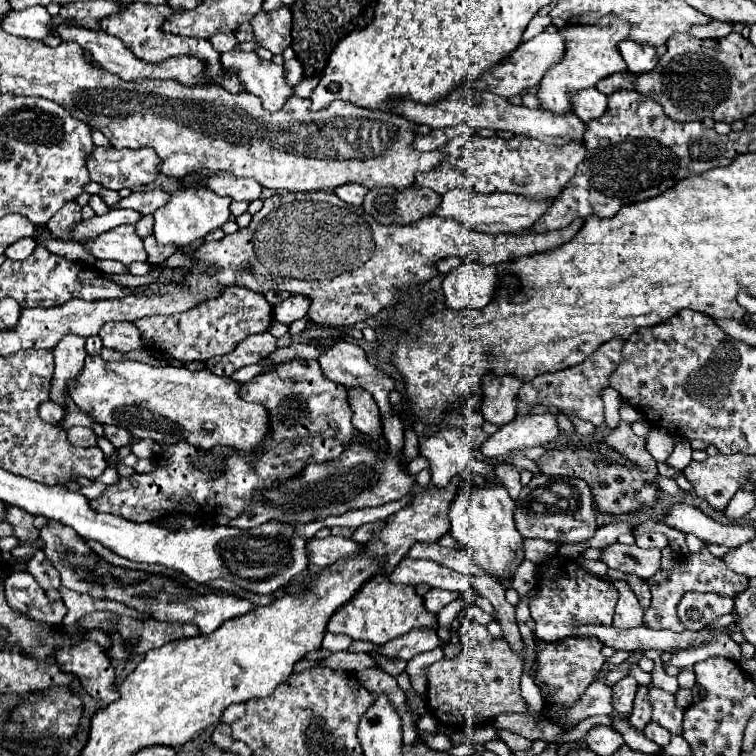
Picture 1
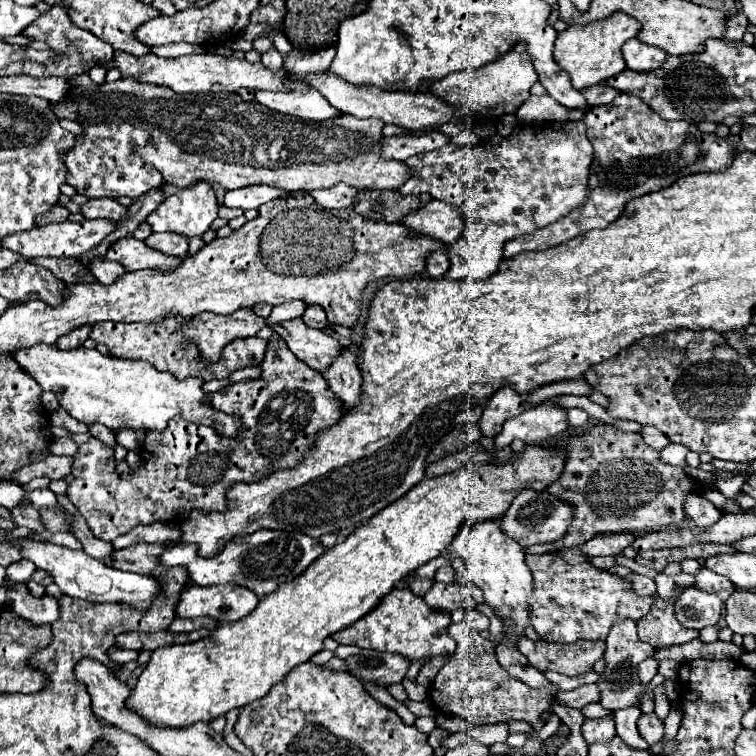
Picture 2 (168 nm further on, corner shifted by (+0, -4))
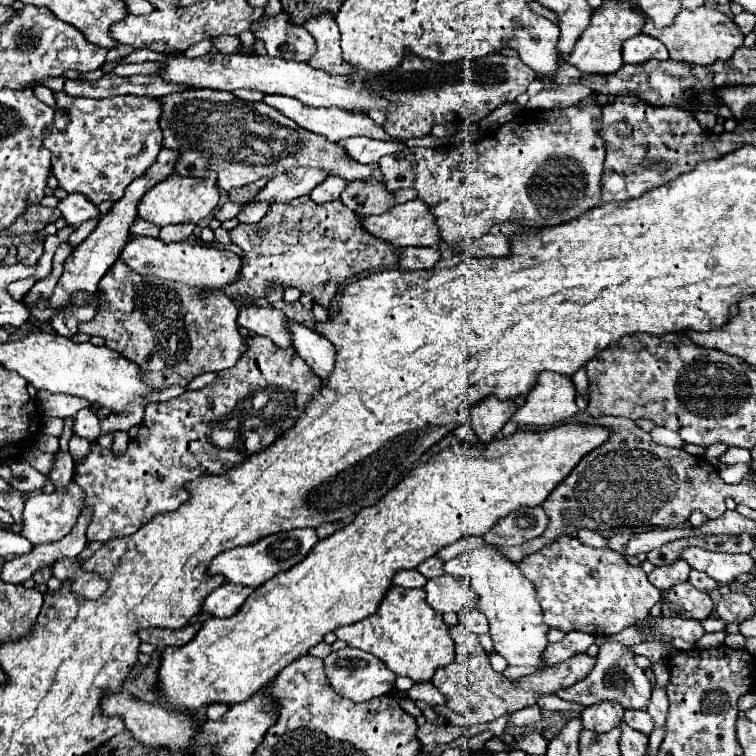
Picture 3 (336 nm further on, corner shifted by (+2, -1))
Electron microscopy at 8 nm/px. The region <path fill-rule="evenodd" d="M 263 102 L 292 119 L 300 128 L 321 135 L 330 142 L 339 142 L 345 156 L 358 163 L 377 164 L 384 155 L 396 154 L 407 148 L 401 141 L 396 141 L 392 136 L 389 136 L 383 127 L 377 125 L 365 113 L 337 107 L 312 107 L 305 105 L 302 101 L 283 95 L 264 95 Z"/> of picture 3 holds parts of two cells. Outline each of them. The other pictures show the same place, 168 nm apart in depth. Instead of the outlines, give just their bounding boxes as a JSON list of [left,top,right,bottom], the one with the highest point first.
[[263,95,393,142],[339,137,407,164]]

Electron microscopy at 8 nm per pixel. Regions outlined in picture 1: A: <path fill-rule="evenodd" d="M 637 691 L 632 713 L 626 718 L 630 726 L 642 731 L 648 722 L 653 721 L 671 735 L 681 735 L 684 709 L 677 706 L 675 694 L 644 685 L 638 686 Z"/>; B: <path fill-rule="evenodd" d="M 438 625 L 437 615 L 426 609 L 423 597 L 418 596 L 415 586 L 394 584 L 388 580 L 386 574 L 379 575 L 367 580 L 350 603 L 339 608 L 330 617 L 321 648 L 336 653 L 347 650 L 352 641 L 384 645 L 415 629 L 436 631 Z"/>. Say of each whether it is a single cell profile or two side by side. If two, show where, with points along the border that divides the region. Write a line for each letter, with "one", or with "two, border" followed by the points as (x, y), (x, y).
A: two, border (649, 687), (647, 694), (651, 707), (651, 720)
B: two, border (327, 631), (345, 633), (353, 640)

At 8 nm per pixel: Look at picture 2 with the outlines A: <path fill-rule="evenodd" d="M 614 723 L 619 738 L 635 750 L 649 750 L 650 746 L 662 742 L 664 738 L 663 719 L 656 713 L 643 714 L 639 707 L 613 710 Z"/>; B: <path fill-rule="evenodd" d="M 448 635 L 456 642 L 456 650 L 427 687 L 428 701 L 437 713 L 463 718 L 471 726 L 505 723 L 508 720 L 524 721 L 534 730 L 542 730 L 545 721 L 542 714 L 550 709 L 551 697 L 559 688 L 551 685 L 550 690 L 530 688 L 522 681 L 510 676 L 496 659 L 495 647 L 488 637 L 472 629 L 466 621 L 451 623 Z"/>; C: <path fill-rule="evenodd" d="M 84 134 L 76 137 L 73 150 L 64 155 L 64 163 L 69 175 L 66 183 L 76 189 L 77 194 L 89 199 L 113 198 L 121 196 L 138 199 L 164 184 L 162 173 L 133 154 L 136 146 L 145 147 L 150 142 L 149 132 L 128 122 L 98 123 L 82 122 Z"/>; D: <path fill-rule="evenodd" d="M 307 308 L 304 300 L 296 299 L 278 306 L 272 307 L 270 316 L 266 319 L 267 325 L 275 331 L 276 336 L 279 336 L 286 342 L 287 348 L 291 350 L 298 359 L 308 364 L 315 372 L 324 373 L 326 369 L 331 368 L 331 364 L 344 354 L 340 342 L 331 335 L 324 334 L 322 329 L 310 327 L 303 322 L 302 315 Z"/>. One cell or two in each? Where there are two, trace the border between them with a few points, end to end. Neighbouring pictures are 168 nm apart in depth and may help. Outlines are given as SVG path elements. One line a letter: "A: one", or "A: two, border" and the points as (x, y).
A: two, border (642, 713), (637, 719), (637, 730), (649, 746)
B: one
C: one
D: two, border (301, 318), (294, 317), (270, 325)

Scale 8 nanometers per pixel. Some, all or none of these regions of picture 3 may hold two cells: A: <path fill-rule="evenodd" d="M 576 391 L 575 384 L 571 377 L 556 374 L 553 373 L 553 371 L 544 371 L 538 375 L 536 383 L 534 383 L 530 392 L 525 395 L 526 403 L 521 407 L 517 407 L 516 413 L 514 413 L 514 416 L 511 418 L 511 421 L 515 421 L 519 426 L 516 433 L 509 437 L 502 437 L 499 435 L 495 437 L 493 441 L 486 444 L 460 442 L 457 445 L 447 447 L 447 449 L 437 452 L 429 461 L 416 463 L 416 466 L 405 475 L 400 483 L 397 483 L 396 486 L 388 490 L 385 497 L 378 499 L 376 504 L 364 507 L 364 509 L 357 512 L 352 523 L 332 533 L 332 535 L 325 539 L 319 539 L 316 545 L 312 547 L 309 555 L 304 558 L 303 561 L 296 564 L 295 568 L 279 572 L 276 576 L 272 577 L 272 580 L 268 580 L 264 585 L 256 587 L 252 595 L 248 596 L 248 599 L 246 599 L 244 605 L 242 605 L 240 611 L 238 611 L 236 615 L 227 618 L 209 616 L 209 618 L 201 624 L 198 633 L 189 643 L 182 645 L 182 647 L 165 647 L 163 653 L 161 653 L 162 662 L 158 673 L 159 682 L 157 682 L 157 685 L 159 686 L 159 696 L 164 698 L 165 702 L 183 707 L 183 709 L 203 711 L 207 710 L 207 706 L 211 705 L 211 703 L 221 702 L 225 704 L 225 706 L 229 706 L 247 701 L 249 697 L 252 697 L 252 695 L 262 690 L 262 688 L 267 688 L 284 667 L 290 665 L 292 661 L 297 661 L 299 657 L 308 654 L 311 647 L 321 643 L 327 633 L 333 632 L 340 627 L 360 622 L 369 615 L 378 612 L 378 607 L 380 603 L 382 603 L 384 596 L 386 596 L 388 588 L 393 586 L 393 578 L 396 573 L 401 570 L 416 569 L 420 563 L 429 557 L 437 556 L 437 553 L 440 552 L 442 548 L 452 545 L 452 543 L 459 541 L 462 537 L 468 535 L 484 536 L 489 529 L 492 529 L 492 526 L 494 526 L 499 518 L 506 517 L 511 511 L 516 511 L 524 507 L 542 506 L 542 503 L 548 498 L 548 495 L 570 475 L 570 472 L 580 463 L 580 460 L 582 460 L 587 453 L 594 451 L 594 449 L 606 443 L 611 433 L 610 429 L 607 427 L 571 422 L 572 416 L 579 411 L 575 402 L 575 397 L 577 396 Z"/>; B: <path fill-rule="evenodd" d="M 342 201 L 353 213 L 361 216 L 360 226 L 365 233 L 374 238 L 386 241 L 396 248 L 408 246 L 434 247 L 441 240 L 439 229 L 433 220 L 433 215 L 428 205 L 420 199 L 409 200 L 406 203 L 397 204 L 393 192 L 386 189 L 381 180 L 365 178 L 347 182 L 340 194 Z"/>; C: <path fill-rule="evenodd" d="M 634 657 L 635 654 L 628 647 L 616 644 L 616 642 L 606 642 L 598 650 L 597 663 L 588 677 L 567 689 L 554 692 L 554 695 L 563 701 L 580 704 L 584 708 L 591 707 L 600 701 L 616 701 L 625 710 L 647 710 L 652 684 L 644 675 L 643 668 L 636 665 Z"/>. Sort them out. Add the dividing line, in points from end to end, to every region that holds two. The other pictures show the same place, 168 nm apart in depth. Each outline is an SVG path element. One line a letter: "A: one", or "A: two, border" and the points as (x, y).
A: two, border (570, 421), (563, 421), (546, 428), (519, 427)
B: two, border (396, 204), (393, 204), (384, 212), (361, 218)
C: one

